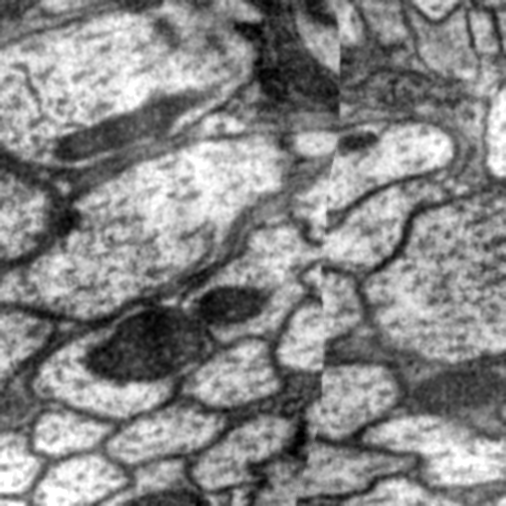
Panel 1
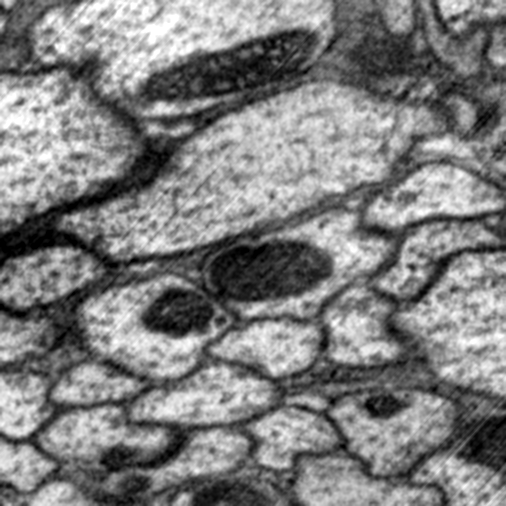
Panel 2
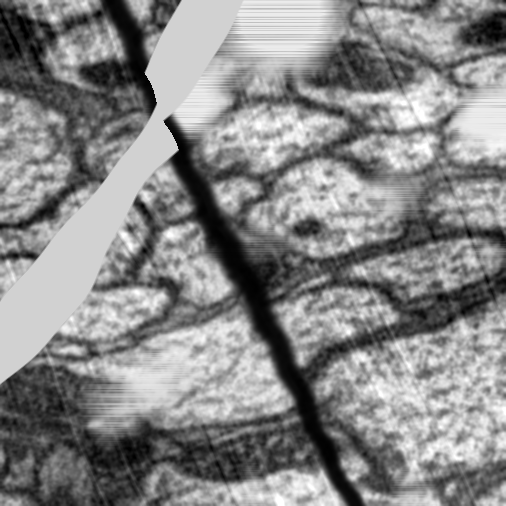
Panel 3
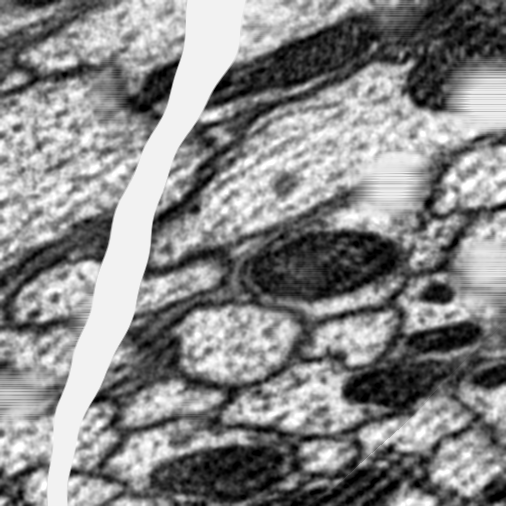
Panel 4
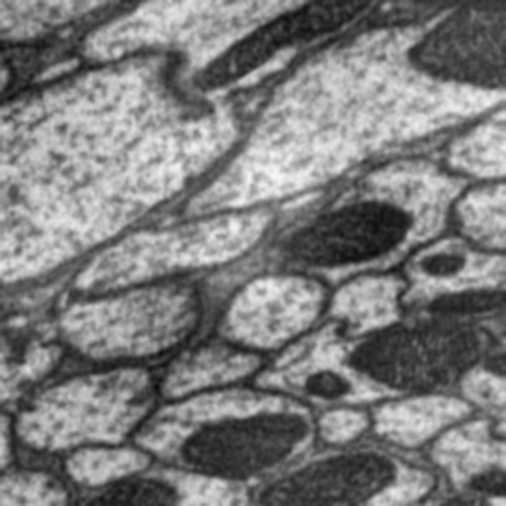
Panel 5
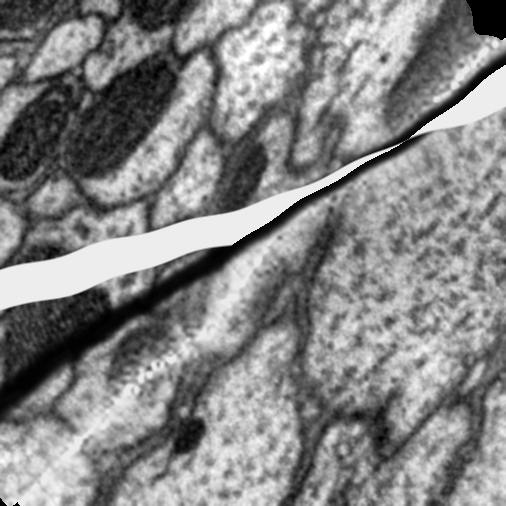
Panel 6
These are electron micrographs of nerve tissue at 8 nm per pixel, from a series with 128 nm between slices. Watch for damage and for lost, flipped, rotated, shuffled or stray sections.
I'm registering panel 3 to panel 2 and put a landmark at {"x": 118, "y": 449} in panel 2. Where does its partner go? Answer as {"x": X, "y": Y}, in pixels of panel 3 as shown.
{"x": 399, "y": 79}

